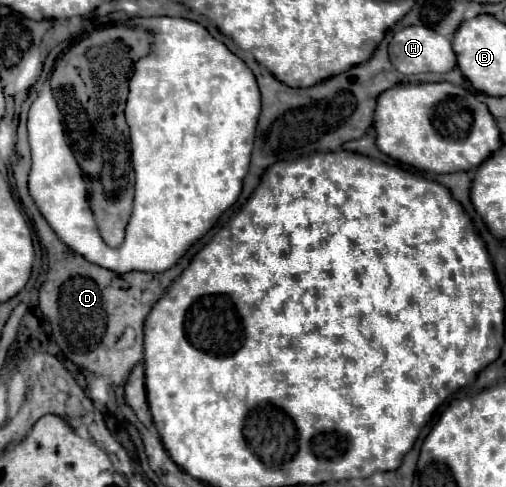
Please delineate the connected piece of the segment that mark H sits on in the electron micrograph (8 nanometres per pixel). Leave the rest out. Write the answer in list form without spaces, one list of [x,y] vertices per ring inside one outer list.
[[[423,25],[403,27],[389,41],[389,59],[399,73],[447,73],[457,61],[451,41]]]

